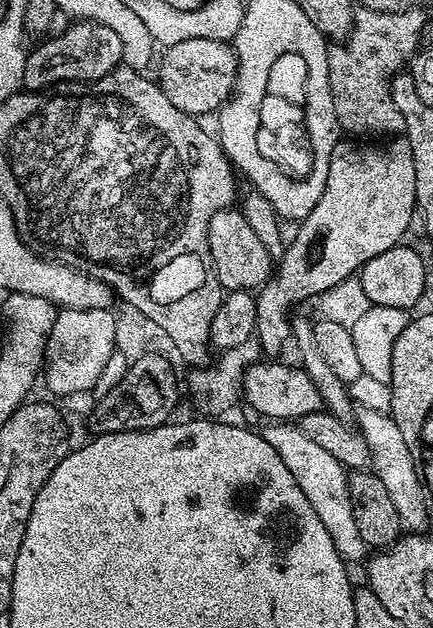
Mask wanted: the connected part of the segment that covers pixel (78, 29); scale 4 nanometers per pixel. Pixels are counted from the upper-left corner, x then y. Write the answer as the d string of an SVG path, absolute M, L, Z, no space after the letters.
M78 19L70 23L63 33L49 37L45 38L47 41L43 45L38 45L35 49L33 46L27 52L22 80L27 90L46 91L59 83L71 81L91 83L123 64L120 39L116 36L116 31L112 31L112 27L104 27L104 23Z

